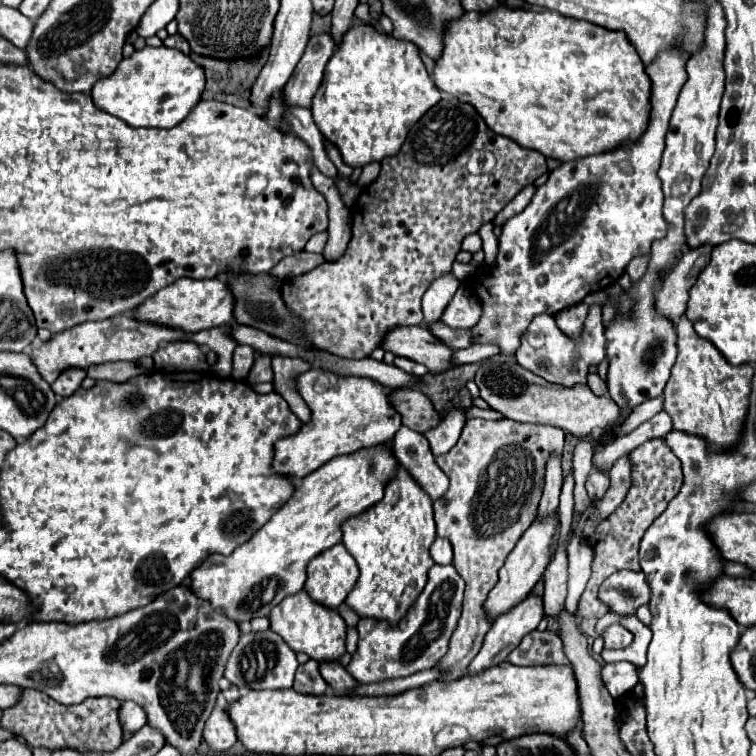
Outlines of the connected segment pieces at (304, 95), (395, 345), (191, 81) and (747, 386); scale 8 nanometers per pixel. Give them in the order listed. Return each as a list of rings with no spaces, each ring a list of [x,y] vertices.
[[[329,32],[313,34],[309,38],[309,44],[301,60],[297,62],[289,82],[285,84],[283,94],[285,94],[285,100],[289,100],[289,104],[311,106],[311,98],[315,96],[323,80],[325,64],[335,52],[335,46],[337,44],[333,44],[333,36],[329,36]]]
[[[423,326],[393,328],[393,332],[385,336],[381,346],[395,356],[405,356],[419,364],[425,364],[433,374],[453,368],[455,350],[451,350],[447,344],[441,344]]]
[[[151,48],[135,50],[133,56],[123,58],[117,70],[101,78],[93,90],[93,102],[97,108],[125,120],[135,128],[173,128],[199,104],[205,92],[205,70],[199,68],[187,54],[175,48]]]
[[[683,314],[677,324],[677,362],[671,370],[671,378],[665,386],[665,412],[673,418],[673,428],[689,434],[703,436],[713,450],[725,450],[737,442],[741,426],[747,414],[749,392],[751,392],[751,364],[733,366],[725,356],[709,342],[693,332],[693,324]]]

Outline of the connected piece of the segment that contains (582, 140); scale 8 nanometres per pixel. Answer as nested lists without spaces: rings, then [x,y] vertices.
[[[499,6],[495,12],[489,12],[489,14],[465,12],[459,20],[451,20],[447,30],[449,32],[445,34],[443,54],[435,64],[437,88],[459,98],[461,102],[475,106],[475,110],[483,116],[483,120],[487,122],[487,126],[493,132],[515,140],[523,148],[537,150],[543,156],[555,158],[559,162],[571,162],[571,160],[579,160],[581,156],[603,154],[603,152],[615,150],[621,144],[635,142],[645,134],[645,128],[651,120],[651,82],[647,80],[645,66],[641,64],[641,58],[637,56],[637,50],[633,48],[633,44],[629,44],[629,38],[625,36],[625,32],[609,32],[607,28],[601,28],[601,26],[595,26],[595,24],[589,24],[589,22],[577,20],[577,18],[565,18],[565,16],[551,12],[551,10],[537,14],[533,10],[511,10],[509,6]]]

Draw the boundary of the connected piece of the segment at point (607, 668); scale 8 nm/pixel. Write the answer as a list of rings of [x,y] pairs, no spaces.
[[[631,662],[605,664],[601,676],[603,676],[603,682],[605,682],[609,694],[617,700],[619,696],[631,692],[633,686],[639,682],[639,668]]]

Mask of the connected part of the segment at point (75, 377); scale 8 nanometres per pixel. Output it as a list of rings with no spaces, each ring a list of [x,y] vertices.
[[[65,368],[65,372],[61,372],[61,376],[55,380],[55,384],[51,384],[51,388],[53,388],[55,394],[69,396],[79,388],[83,378],[85,378],[85,370],[83,368],[81,370],[79,368]]]

